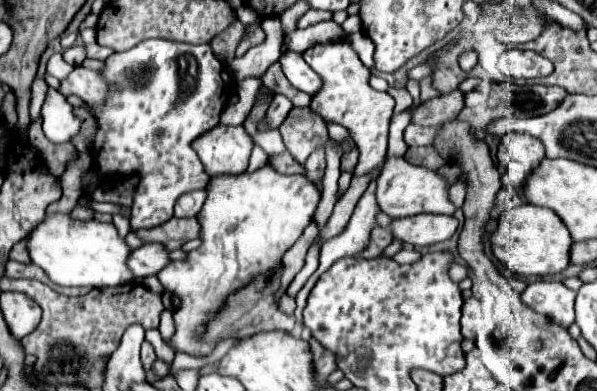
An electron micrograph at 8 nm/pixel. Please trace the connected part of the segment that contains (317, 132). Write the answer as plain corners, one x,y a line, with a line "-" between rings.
293,108
287,118
283,120
283,124
279,126
279,132
283,136
283,142
287,146
287,150
291,152
291,156
297,162
305,162
307,156
317,148
317,146
325,146
327,142
327,126
315,126
315,112
309,108

